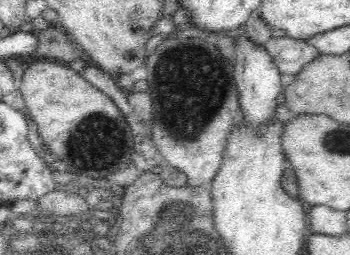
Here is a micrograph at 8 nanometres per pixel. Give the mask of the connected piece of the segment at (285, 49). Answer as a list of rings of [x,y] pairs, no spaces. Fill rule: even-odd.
[[[274,33],[264,45],[281,74],[298,75],[303,66],[320,54],[307,40],[290,38],[283,33]]]

